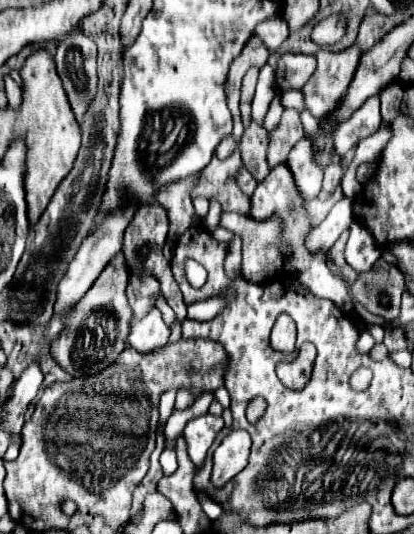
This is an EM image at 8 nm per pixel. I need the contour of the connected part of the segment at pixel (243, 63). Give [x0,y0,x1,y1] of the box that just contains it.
[226,42,270,142]

